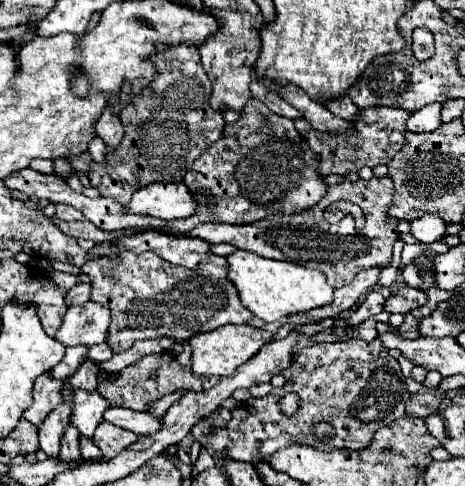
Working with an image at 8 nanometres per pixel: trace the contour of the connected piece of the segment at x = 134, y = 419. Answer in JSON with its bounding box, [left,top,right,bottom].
[103,408,163,434]

